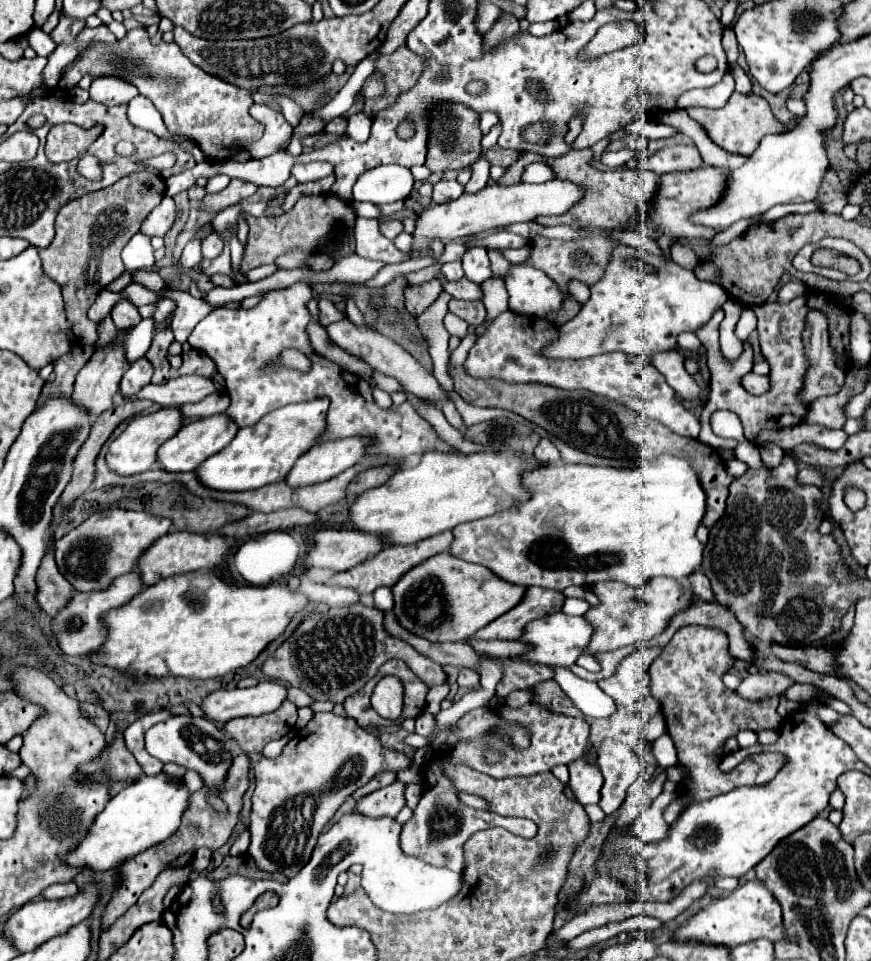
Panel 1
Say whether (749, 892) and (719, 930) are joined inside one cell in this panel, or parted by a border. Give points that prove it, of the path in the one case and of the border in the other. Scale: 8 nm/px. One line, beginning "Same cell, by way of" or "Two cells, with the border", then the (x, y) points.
Same cell, by way of (738, 897)

